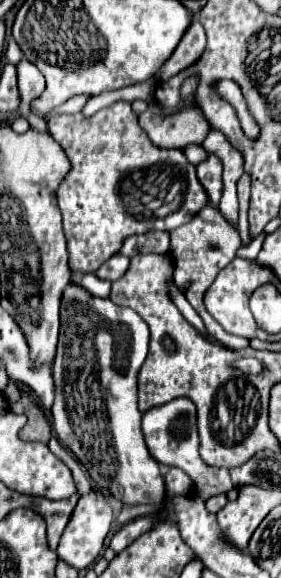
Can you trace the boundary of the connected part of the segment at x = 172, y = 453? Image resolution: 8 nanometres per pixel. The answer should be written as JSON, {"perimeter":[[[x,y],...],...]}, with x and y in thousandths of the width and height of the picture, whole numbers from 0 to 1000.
{"perimeter":[[[658,687],[616,690],[573,704],[544,704],[523,715],[509,715],[509,756],[516,756],[523,777],[552,791],[552,798],[601,804],[601,808],[637,808],[687,829],[715,863],[744,863],[772,853],[808,853],[829,846],[815,815],[801,808],[744,808],[708,791],[701,711],[673,690],[658,690]]]}

